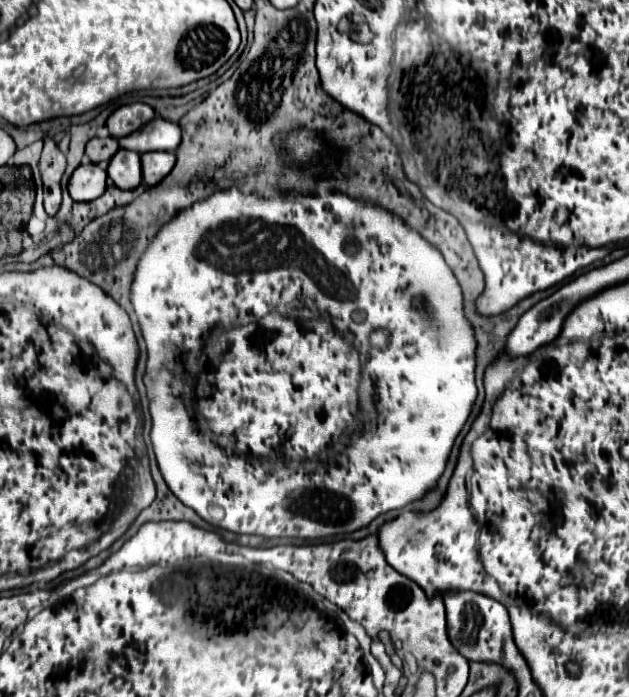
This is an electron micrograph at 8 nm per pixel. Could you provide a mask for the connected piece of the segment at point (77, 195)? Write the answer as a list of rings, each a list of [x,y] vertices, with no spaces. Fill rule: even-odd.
[[[80,164],[68,180],[68,192],[76,202],[98,198],[106,188],[106,168],[100,164]]]

